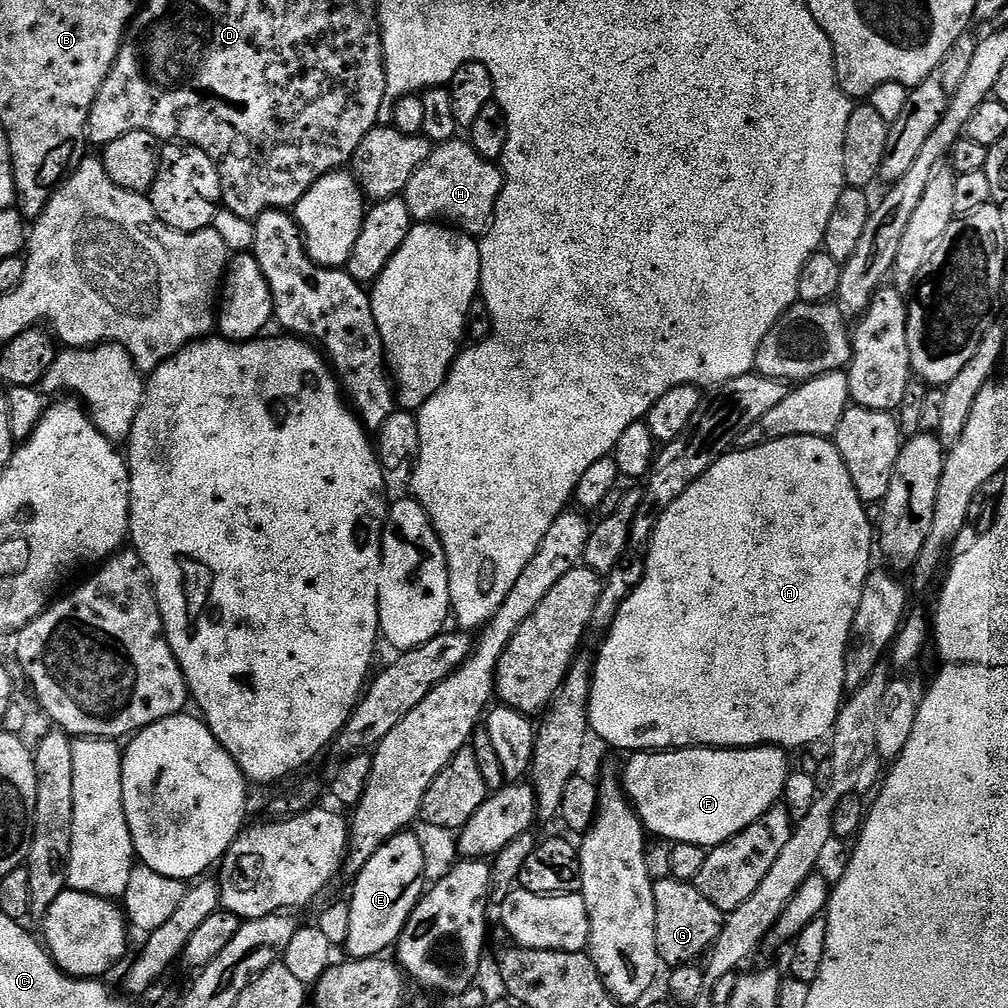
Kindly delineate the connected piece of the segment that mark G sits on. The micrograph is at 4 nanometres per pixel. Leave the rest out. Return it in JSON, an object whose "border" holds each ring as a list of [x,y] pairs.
{"border":[[[657,879],[652,886],[656,907],[658,954],[661,961],[672,970],[684,965],[695,965],[718,938],[724,925],[725,913],[720,912],[718,906],[714,906],[714,902],[702,898],[695,883],[687,880],[663,879]]]}

